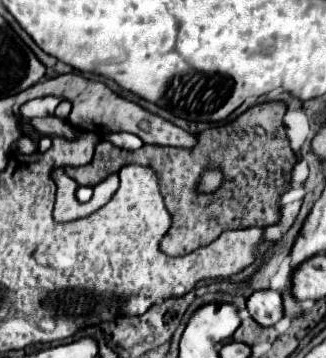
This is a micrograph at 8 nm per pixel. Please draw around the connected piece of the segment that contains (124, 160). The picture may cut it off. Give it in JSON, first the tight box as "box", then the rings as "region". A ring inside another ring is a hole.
{"box":[65,103,295,257],"region":[[[283,103],[255,105],[231,123],[205,129],[199,135],[199,145],[195,145],[195,149],[143,145],[137,151],[119,151],[111,141],[99,141],[91,163],[83,167],[65,167],[65,173],[79,185],[93,187],[123,165],[153,165],[163,185],[167,211],[173,217],[171,229],[161,241],[161,249],[171,257],[185,255],[215,241],[223,231],[269,227],[281,219],[279,199],[291,185],[291,171],[295,165],[295,153],[283,127],[283,115]],[[207,169],[221,169],[223,183],[211,193],[199,193],[197,185]]]}

